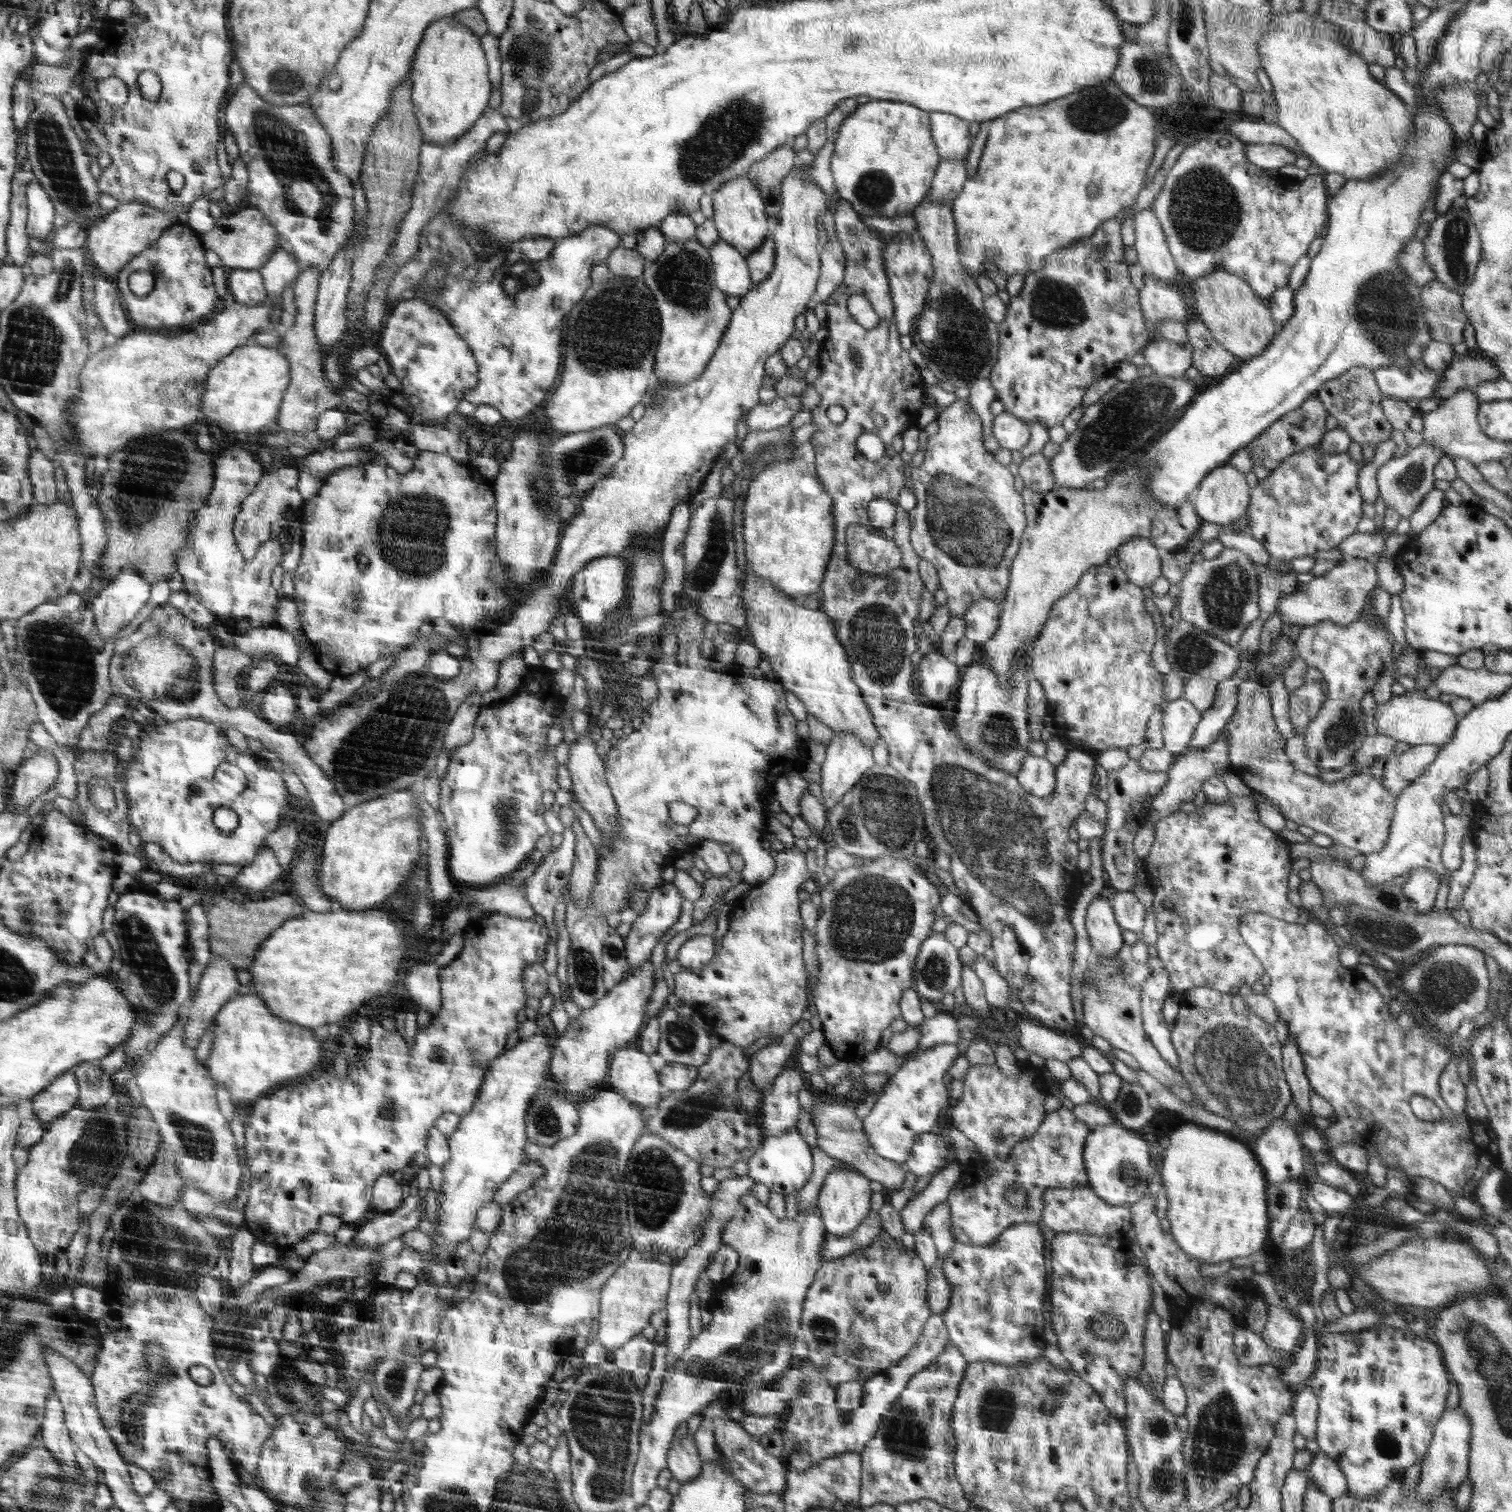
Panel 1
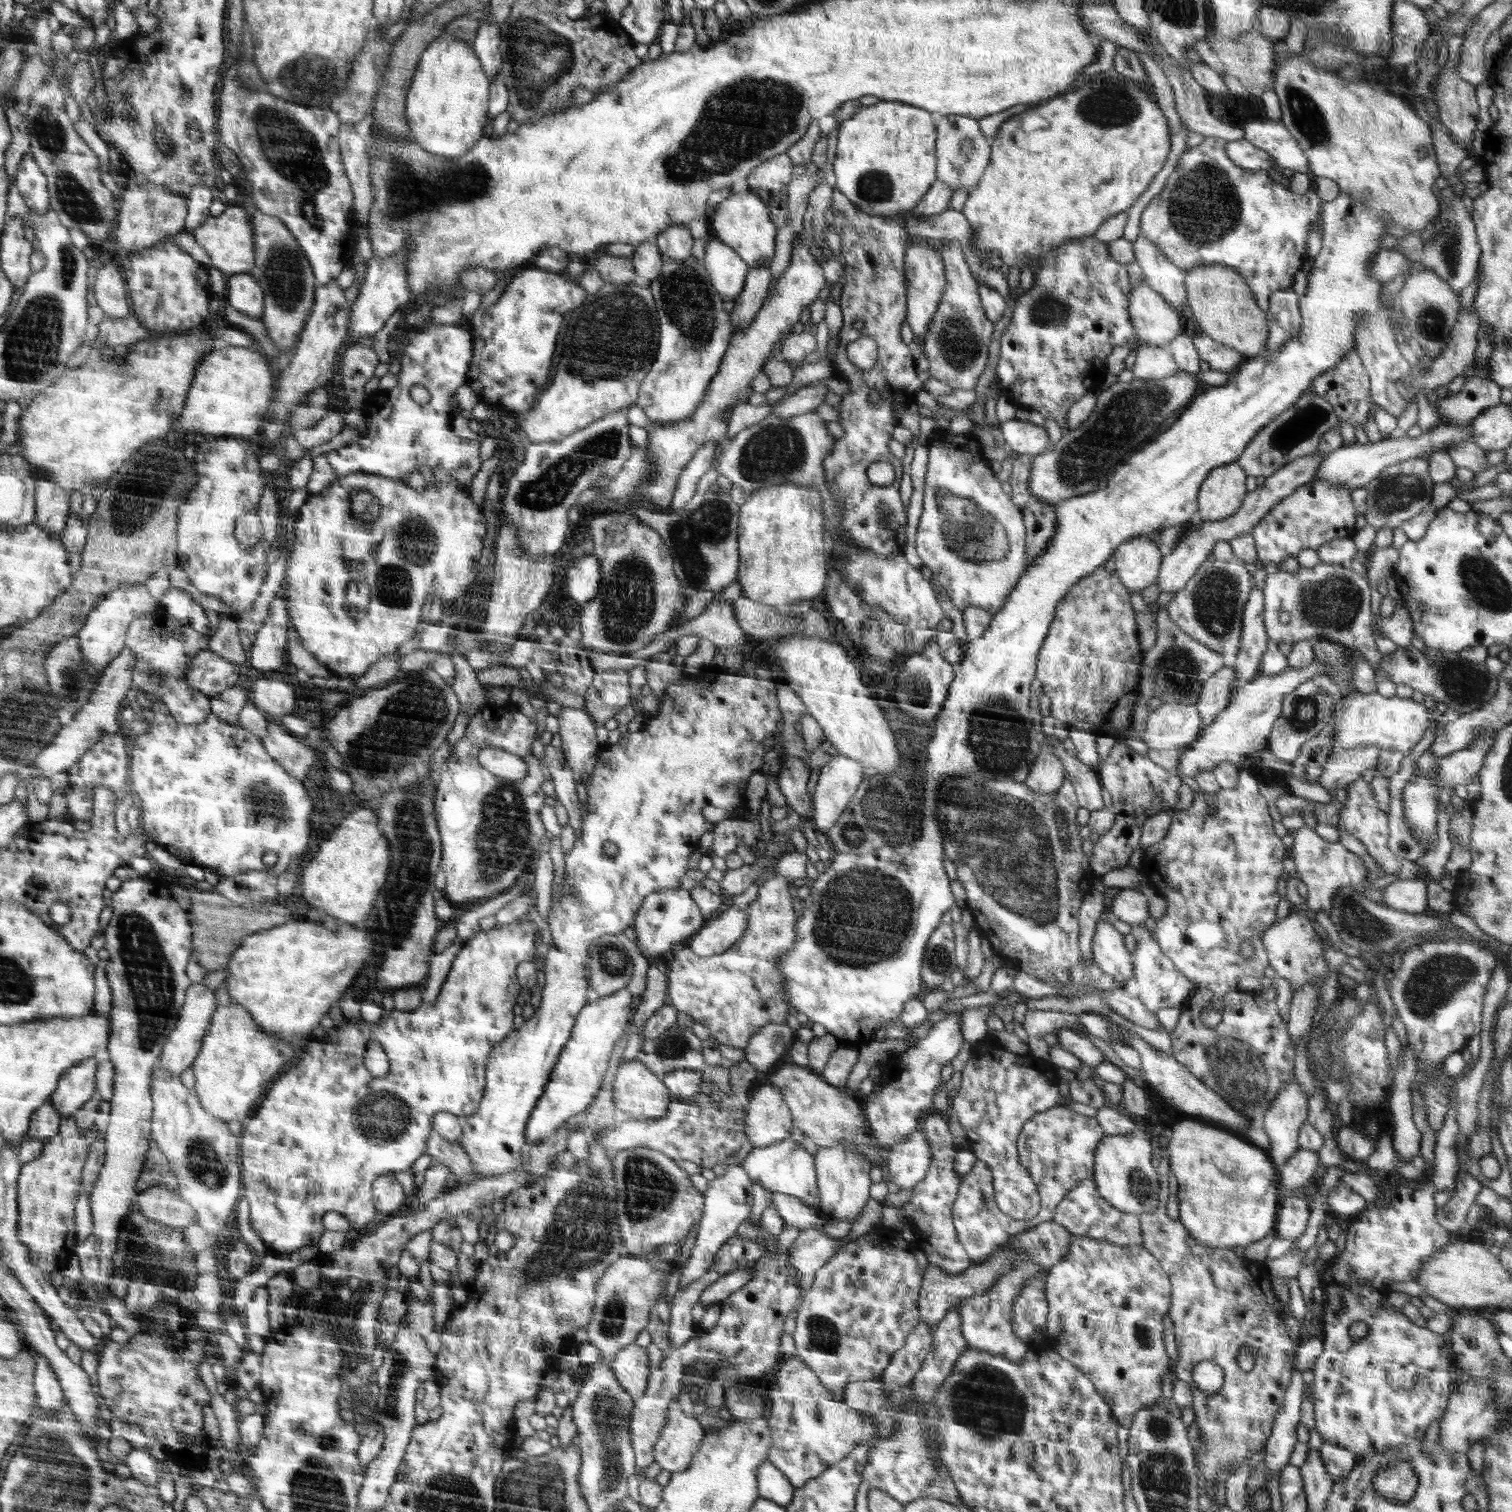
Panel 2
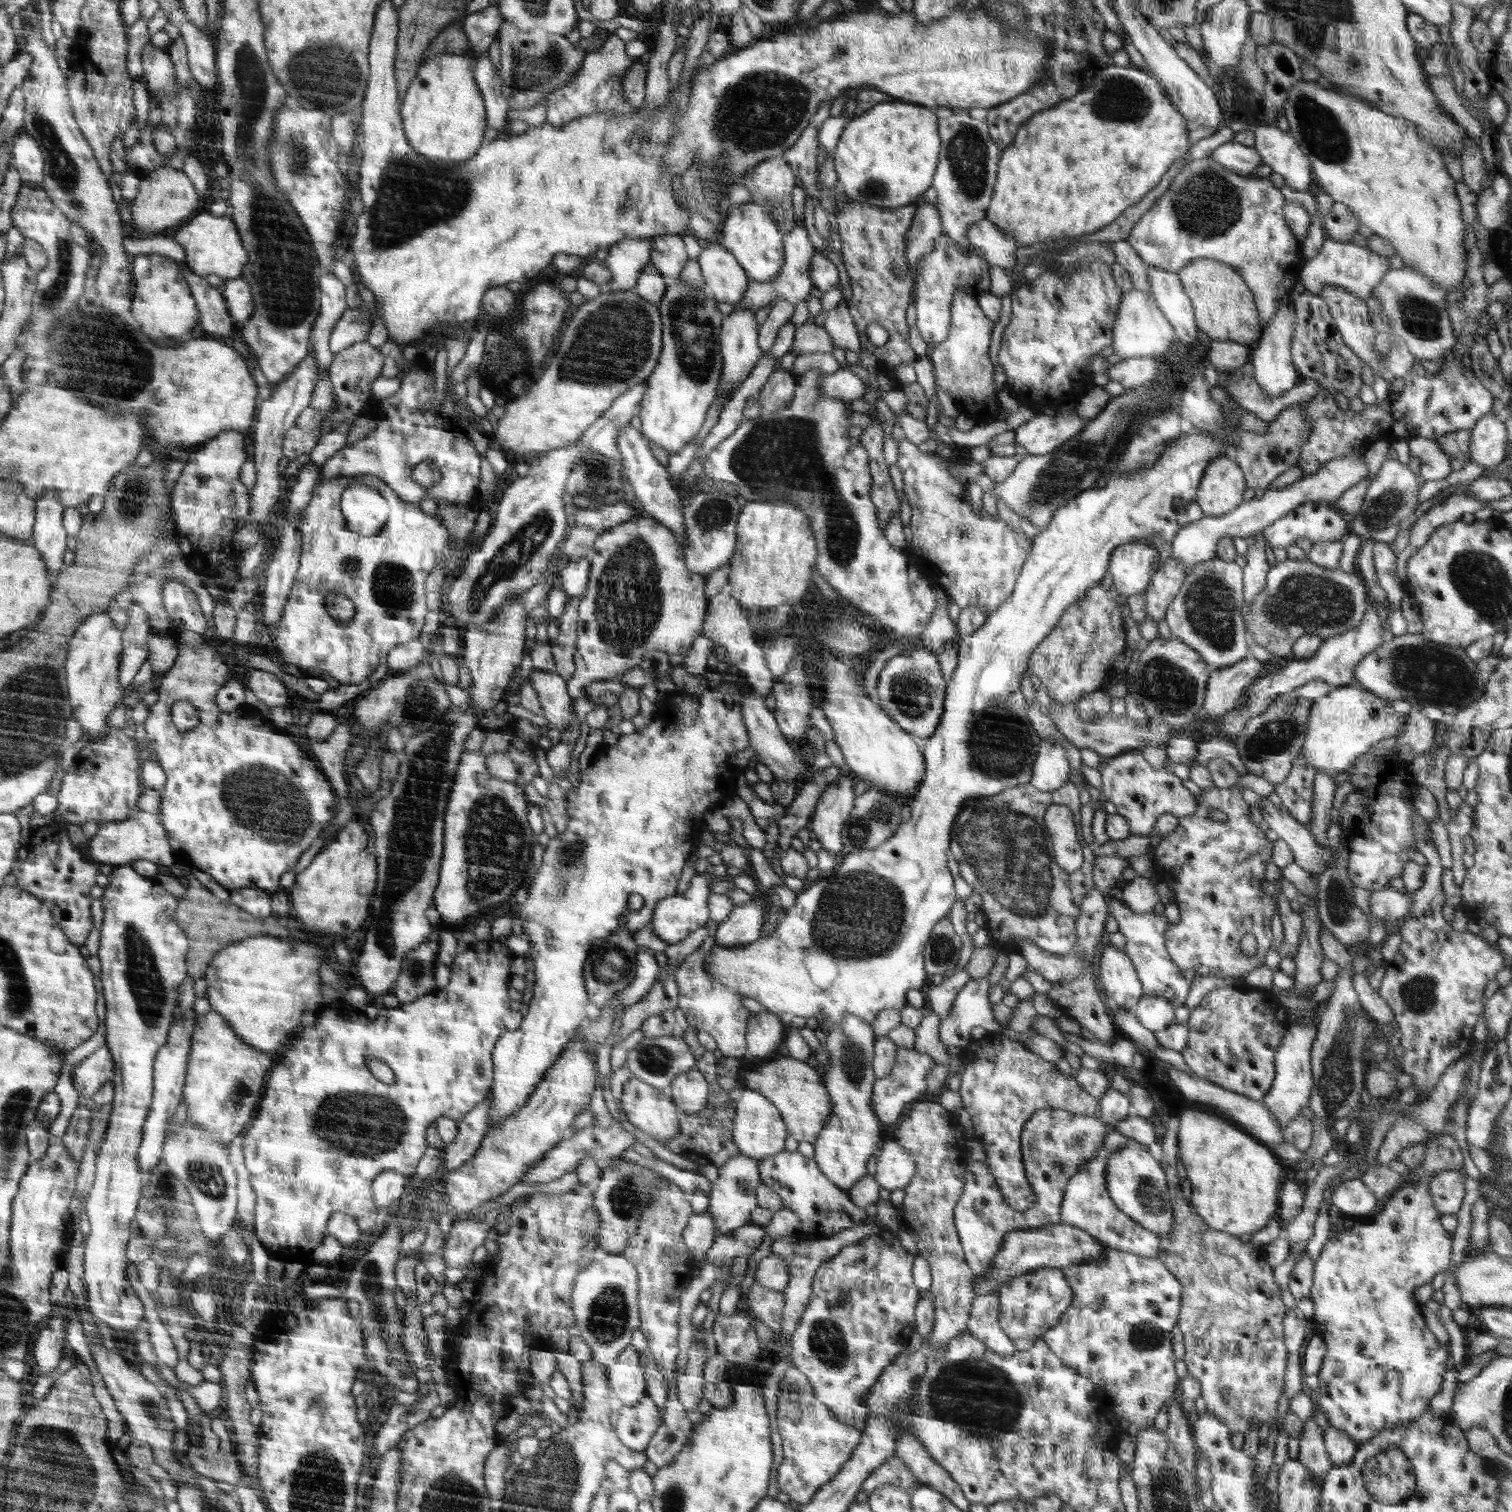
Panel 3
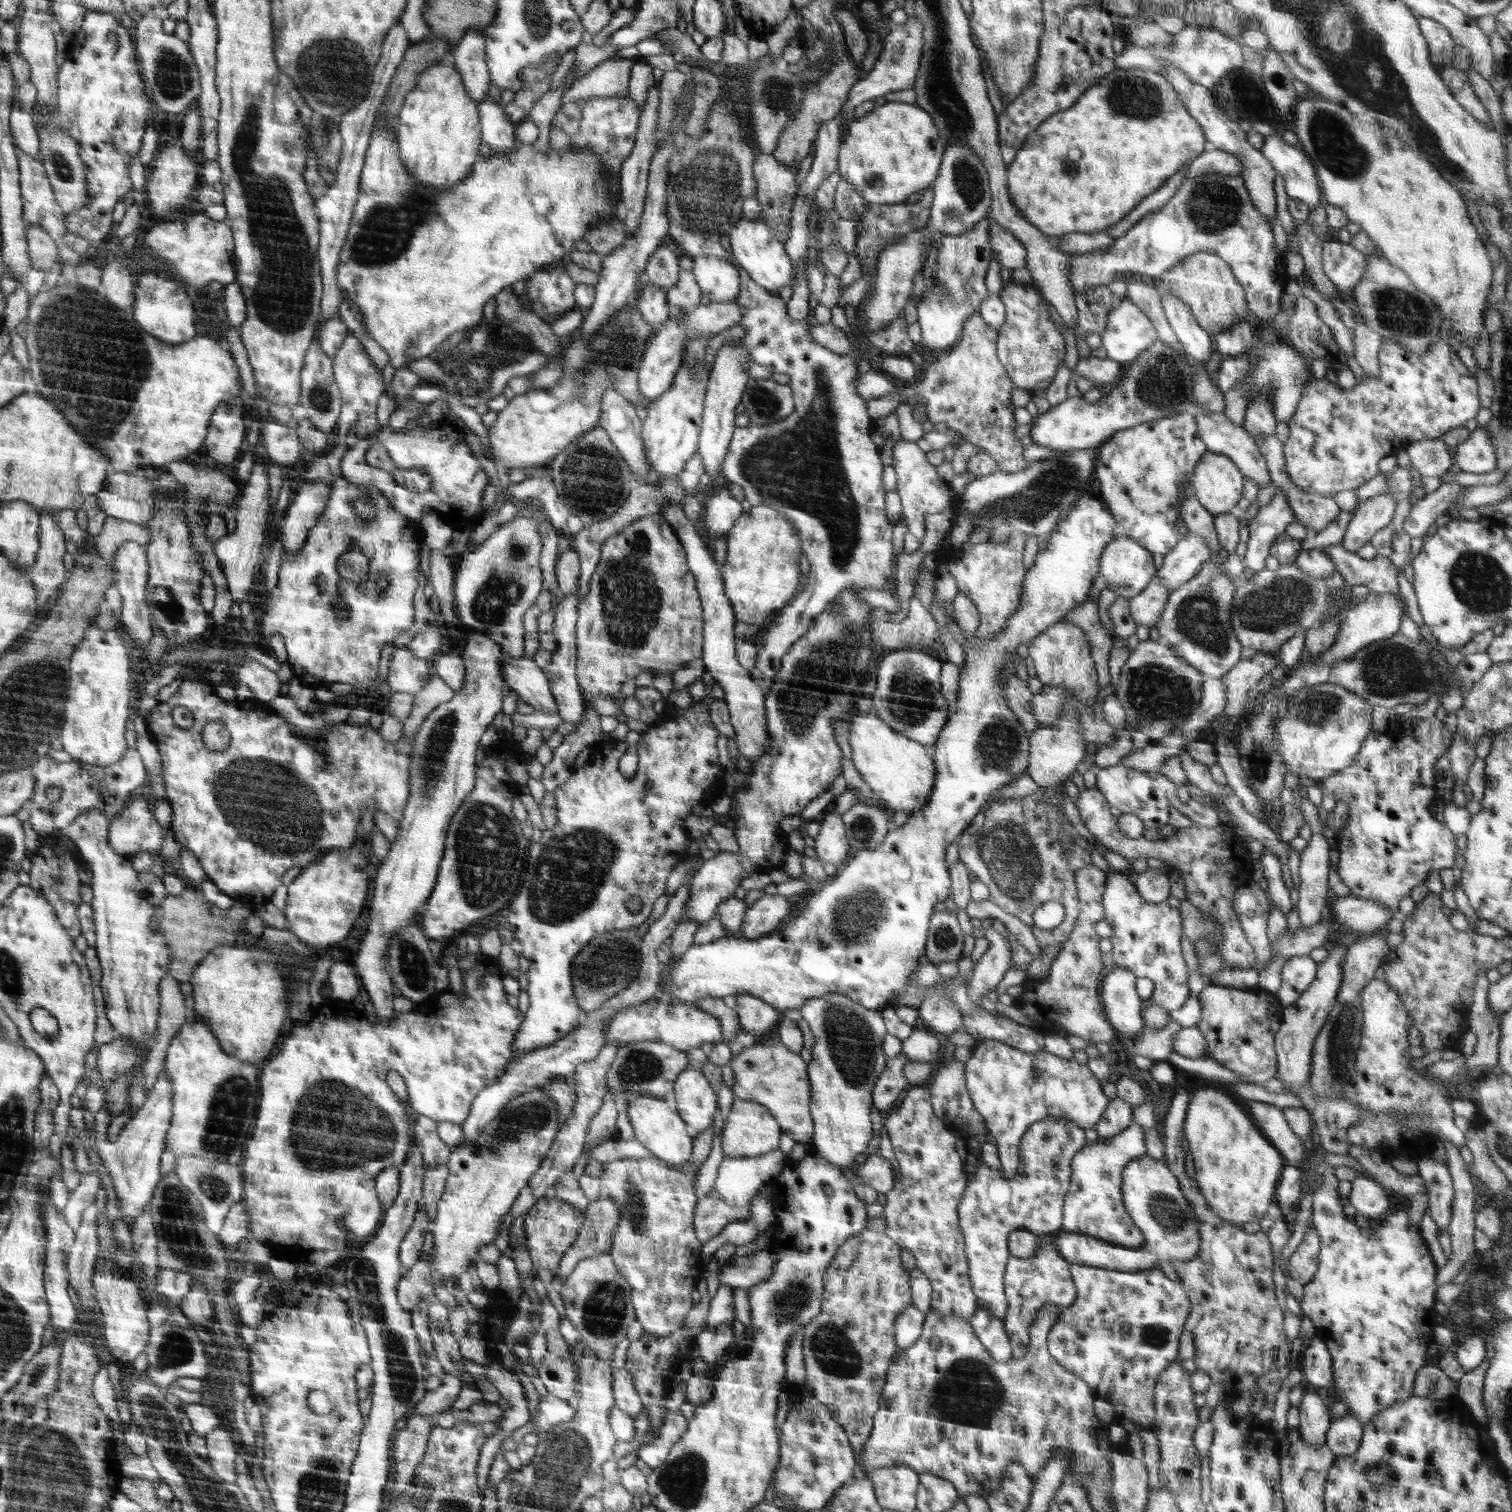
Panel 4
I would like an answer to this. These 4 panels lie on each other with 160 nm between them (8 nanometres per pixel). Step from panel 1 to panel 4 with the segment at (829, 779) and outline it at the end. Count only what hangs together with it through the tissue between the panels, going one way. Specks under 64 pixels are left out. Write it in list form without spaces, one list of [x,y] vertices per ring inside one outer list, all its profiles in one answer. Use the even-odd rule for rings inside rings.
[[[834,808],[826,812],[820,822],[820,833],[815,838],[815,856],[820,862],[839,866],[848,858],[848,842],[843,818],[838,816]]]

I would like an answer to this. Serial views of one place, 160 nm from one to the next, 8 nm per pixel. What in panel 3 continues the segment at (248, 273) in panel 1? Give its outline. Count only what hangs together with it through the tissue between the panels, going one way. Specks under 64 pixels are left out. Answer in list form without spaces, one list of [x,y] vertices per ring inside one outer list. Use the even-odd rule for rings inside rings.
[[[240,276],[234,280],[225,281],[223,285],[223,298],[230,316],[236,324],[245,324],[254,313],[254,302],[248,282]]]

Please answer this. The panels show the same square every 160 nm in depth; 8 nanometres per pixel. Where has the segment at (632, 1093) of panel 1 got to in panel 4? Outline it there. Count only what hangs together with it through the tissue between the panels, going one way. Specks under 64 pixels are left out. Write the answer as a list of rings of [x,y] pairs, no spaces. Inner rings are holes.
[[[642,1095],[628,1104],[626,1110],[635,1132],[635,1138],[652,1152],[652,1156],[672,1167],[691,1160],[693,1132],[688,1128],[683,1117],[679,1115],[679,1111],[670,1107],[664,1099]]]

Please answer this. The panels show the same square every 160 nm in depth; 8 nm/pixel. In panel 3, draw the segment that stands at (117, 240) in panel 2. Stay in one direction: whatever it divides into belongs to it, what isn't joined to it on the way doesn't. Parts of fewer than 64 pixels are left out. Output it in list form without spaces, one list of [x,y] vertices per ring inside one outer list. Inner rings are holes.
[[[164,166],[149,172],[139,182],[138,192],[131,201],[131,239],[140,236],[148,237],[151,234],[158,235],[156,230],[168,230],[176,228],[184,218],[192,214],[192,210],[198,206],[198,192],[194,192],[194,183],[182,169]]]

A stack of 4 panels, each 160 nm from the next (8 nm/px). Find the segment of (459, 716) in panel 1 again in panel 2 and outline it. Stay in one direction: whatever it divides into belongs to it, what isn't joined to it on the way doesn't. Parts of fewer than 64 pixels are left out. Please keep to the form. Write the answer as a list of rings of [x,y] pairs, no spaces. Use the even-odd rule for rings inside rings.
[[[452,651],[450,656],[455,664],[456,671],[451,687],[456,693],[459,704],[465,710],[465,714],[472,717],[487,700],[486,692],[484,687],[480,685],[474,669],[468,664],[465,655]]]

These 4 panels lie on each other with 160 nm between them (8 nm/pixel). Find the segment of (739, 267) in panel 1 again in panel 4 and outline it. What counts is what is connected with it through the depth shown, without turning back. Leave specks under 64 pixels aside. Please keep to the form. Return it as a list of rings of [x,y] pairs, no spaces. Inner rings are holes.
[[[714,255],[693,258],[692,274],[701,292],[708,295],[711,303],[734,302],[740,293],[740,276],[732,263]]]

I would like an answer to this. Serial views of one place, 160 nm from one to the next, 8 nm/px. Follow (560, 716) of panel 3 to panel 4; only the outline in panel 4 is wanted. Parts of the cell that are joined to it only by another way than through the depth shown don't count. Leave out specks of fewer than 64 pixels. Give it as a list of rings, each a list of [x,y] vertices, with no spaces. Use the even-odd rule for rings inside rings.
[[[505,655],[503,676],[507,677],[509,688],[517,692],[519,699],[531,704],[534,710],[559,714],[550,678],[543,668],[536,666],[532,658],[522,657],[516,660],[515,657]]]

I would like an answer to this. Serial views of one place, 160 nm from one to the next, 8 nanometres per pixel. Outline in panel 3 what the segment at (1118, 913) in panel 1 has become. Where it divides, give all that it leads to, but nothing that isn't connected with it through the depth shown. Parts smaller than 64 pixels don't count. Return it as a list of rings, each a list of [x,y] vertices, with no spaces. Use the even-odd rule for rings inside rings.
[[[1139,877],[1132,879],[1121,890],[1122,901],[1134,913],[1148,913],[1153,911],[1159,903],[1159,896],[1154,887],[1156,884],[1150,878]]]

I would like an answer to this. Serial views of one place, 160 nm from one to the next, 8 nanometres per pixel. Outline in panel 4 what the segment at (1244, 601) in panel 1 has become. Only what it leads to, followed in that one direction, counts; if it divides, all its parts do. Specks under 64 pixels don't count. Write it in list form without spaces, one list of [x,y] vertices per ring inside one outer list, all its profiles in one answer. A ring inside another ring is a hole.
[[[1205,563],[1194,578],[1169,593],[1166,606],[1155,624],[1155,628],[1158,628],[1162,635],[1161,641],[1173,646],[1203,677],[1220,679],[1241,659],[1240,651],[1243,646],[1239,643],[1230,620],[1230,609],[1236,589],[1236,583],[1218,563]]]

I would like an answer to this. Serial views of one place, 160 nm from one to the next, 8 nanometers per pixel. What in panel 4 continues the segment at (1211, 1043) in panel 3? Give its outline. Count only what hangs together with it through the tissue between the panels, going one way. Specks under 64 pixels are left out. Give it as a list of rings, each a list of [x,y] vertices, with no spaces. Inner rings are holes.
[[[1216,984],[1207,985],[1198,998],[1201,1020],[1197,1027],[1206,1038],[1205,1056],[1237,1072],[1250,1084],[1262,1085],[1276,1078],[1275,1035],[1283,1020],[1284,1009],[1280,1000],[1260,986],[1237,989]]]

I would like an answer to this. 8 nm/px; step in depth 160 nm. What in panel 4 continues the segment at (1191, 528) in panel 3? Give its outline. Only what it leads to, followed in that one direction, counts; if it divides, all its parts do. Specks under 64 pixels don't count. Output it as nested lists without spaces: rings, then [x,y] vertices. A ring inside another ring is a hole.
[[[1188,531],[1168,554],[1155,577],[1167,584],[1169,592],[1194,578],[1200,567],[1212,557],[1208,541]]]

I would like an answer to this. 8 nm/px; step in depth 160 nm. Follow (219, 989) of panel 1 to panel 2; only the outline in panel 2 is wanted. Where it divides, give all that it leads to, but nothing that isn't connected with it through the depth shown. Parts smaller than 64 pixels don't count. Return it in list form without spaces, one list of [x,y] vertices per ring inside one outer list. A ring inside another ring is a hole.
[[[204,980],[191,983],[190,990],[187,991],[186,1002],[179,1012],[175,1030],[171,1032],[170,1038],[164,1044],[163,1054],[159,1057],[156,1067],[166,1070],[171,1075],[180,1076],[192,1066],[202,1050],[204,1036],[207,1034],[207,1028],[210,1026],[213,1012],[217,1007],[214,993],[215,991],[206,987]]]

